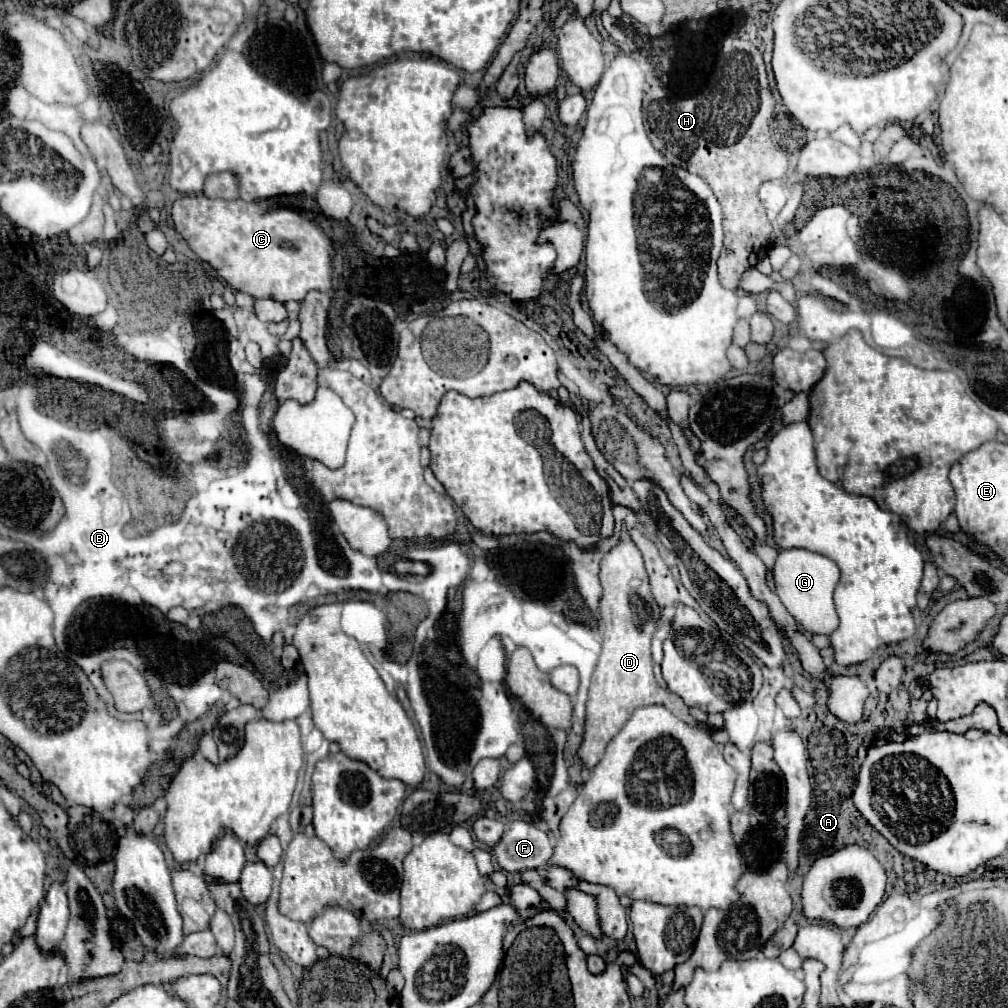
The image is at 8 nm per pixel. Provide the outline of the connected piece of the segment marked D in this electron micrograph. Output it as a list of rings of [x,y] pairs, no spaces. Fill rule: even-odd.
[[[623,527],[619,543],[603,555],[599,581],[603,587],[601,597],[601,623],[603,623],[603,651],[599,655],[597,667],[593,671],[589,699],[587,699],[587,721],[583,745],[579,757],[587,769],[595,767],[605,753],[609,741],[621,731],[625,721],[637,707],[645,705],[665,705],[679,719],[689,725],[699,725],[691,715],[683,699],[669,689],[661,689],[653,677],[653,659],[651,659],[651,635],[655,621],[661,615],[659,605],[651,597],[649,577],[643,565],[641,551],[631,541],[627,527]]]

